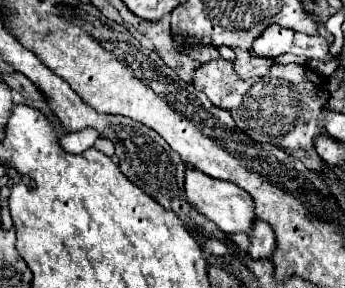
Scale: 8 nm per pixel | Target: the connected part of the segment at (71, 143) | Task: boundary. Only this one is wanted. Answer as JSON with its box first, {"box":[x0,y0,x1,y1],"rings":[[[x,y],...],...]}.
{"box":[60,128,100,154],"rings":[[[86,128],[86,130],[80,130],[80,132],[64,134],[64,136],[60,138],[60,144],[62,144],[70,154],[82,154],[86,148],[94,146],[94,142],[96,142],[98,136],[100,136],[98,130]]]}

